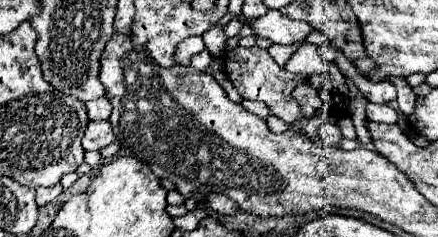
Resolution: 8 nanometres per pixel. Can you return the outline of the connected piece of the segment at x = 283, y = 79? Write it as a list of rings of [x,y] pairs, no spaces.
[[[237,46],[237,48],[229,50],[225,54],[225,74],[243,98],[265,102],[269,106],[271,114],[275,114],[283,122],[297,122],[299,118],[303,118],[301,104],[291,96],[291,92],[297,84],[309,82],[309,78],[305,74],[291,74],[291,72],[279,68],[267,50],[261,50],[257,46],[253,46],[253,48]]]

